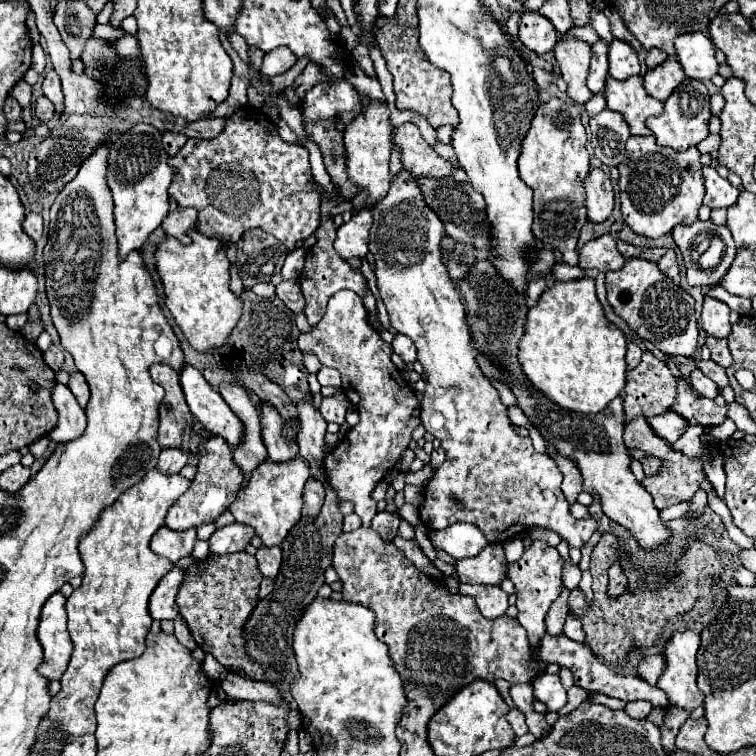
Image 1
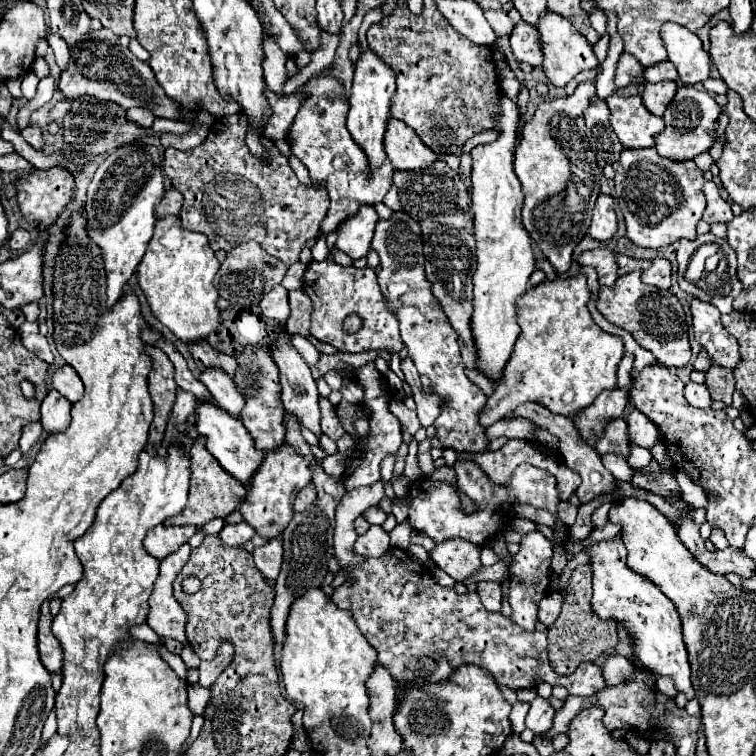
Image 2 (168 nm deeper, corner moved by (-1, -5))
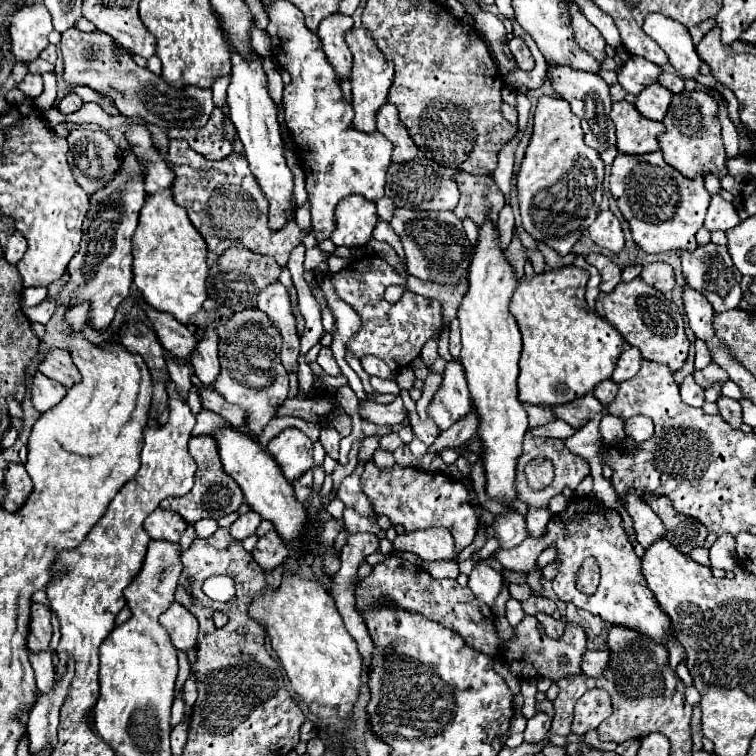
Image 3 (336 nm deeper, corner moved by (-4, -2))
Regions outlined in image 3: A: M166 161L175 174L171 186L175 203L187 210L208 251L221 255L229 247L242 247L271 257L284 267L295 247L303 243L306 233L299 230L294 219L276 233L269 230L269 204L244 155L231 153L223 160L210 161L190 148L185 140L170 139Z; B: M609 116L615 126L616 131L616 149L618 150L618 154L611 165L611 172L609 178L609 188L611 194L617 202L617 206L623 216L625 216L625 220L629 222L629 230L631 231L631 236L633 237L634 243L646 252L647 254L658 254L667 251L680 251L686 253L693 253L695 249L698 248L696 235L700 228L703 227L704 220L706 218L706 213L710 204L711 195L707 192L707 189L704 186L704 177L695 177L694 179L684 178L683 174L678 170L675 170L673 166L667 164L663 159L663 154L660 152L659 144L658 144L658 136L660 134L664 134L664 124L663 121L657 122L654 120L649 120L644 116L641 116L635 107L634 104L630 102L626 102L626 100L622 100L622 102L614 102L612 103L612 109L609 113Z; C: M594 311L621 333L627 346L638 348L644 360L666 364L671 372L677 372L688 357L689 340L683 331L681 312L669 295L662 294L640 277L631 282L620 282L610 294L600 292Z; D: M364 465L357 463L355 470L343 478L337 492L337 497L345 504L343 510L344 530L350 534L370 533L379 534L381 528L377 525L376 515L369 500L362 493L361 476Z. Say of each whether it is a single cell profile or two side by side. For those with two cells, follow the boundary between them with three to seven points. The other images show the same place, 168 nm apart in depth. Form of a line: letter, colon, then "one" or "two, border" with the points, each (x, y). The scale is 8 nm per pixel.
A: one
B: two, border (659, 151), (638, 154), (618, 153)
C: one
D: two, border (346, 507), (351, 506), (359, 513), (373, 515)

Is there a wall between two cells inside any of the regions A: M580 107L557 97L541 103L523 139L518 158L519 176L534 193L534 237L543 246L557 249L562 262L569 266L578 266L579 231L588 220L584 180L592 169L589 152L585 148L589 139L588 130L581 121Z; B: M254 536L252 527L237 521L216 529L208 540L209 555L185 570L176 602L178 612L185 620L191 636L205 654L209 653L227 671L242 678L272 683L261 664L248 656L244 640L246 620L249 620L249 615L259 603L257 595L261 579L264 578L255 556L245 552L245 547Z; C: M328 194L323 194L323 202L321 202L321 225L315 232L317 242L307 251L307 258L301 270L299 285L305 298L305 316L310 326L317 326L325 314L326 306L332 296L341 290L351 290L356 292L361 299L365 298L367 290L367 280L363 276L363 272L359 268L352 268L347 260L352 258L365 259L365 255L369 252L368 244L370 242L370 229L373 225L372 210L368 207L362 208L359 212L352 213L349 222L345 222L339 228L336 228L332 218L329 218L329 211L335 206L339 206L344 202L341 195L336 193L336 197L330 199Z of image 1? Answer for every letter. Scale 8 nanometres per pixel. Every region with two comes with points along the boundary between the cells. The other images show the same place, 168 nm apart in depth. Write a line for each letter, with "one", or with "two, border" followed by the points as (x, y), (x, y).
A: one
B: two, border (244, 551), (241, 550), (227, 554), (210, 552)
C: two, border (338, 228), (335, 232), (333, 247), (346, 261)

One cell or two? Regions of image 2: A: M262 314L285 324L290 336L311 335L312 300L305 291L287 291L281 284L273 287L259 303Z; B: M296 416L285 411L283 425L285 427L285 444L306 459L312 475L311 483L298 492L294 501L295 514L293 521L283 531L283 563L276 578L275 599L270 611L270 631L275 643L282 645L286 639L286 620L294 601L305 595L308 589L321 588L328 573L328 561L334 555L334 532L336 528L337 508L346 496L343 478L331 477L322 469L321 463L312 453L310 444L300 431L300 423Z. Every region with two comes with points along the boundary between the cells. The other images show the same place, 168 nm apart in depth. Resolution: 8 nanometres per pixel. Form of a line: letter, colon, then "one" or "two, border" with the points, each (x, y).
A: two, border (289, 292), (287, 294), (289, 312), (285, 324)
B: two, border (311, 481), (316, 492), (316, 500), (304, 511), (295, 512)

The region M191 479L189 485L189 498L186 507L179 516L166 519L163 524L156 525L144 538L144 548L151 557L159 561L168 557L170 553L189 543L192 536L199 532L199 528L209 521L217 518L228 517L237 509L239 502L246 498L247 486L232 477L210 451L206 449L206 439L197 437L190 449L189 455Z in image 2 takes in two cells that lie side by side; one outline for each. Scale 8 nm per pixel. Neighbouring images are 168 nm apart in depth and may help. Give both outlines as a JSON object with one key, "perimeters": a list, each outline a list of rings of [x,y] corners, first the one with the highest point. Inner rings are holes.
{"perimeters":[[[[202,436],[197,437],[190,449],[189,455],[191,479],[189,485],[189,498],[186,507],[179,516],[166,519],[163,525],[170,526],[189,526],[202,528],[209,521],[217,518],[228,517],[237,509],[239,502],[246,498],[247,486],[243,485],[238,479],[232,477],[210,451],[206,449],[206,439]]],[[[163,524],[156,525],[144,538],[144,548],[151,557],[162,561],[170,553],[178,551],[181,545],[189,543],[189,540],[197,532],[199,532],[199,528],[192,525],[170,527]]]]}

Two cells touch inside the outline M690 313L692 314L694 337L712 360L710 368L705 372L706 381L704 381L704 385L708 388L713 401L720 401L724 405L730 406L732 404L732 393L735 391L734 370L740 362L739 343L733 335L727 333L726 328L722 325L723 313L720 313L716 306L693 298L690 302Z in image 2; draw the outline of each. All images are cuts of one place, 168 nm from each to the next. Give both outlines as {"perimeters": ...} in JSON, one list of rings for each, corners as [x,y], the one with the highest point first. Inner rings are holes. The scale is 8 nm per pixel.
{"perimeters":[[[[691,299],[690,313],[694,337],[720,367],[735,368],[740,362],[739,343],[722,325],[718,308],[700,299]]],[[[711,363],[706,370],[704,385],[708,388],[713,401],[720,401],[724,405],[732,404],[732,393],[735,391],[735,374],[732,368],[720,367]]]]}

